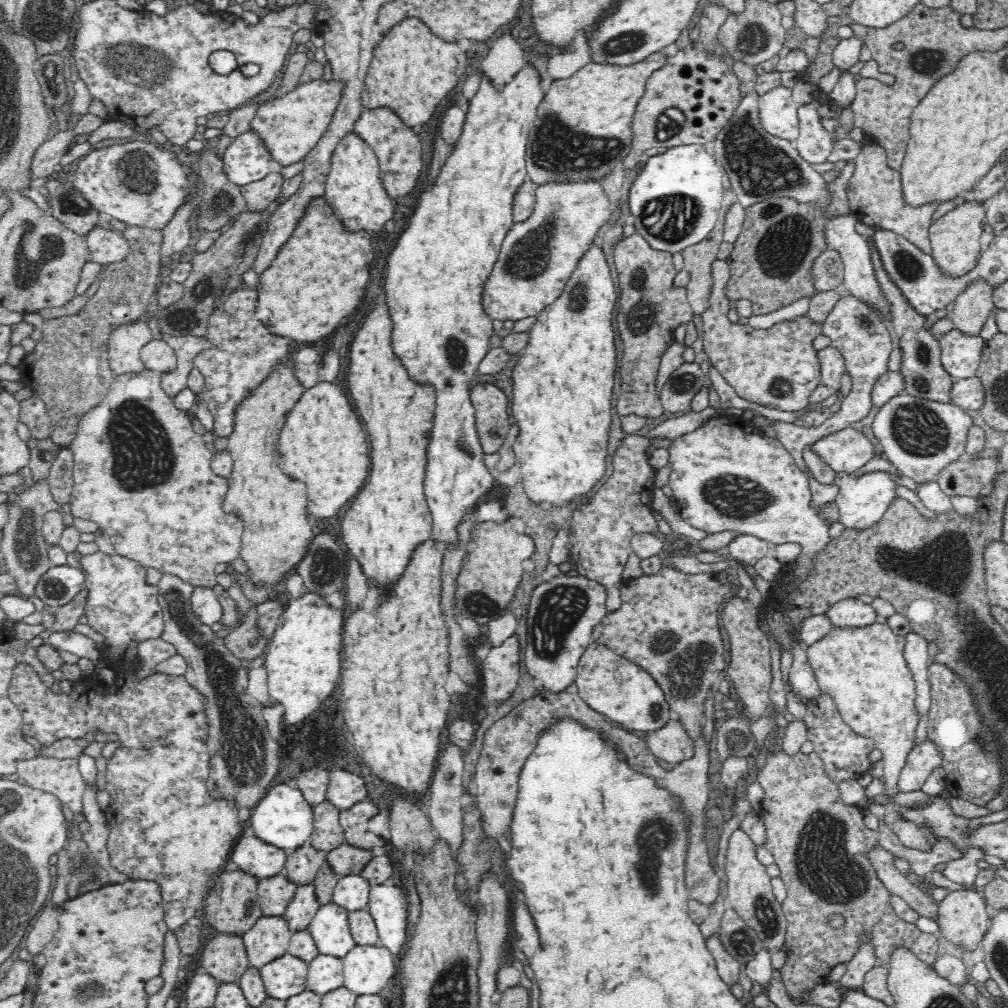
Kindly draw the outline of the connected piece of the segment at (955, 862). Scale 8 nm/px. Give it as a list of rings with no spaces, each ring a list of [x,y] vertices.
[[[970,848],[960,858],[950,859],[942,870],[942,876],[948,878],[950,882],[962,885],[963,888],[975,888],[974,881],[979,870],[978,861],[983,856],[981,850]]]

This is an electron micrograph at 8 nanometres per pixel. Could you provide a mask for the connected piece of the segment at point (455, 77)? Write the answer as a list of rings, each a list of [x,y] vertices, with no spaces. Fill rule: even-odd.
[[[406,18],[379,39],[365,79],[362,103],[366,110],[387,109],[414,130],[424,126],[466,74],[466,52],[457,43],[434,38],[427,26]],[[382,40],[382,42],[380,42]]]

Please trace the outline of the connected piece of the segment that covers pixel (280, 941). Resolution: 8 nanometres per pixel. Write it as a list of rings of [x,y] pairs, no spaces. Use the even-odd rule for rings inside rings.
[[[262,916],[252,929],[243,934],[249,966],[260,970],[288,952],[293,932],[280,916]]]

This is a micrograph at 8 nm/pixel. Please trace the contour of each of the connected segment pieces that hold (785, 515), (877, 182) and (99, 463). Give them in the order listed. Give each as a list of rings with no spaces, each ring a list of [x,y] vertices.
[[[711,418],[696,430],[674,438],[668,447],[668,454],[668,486],[673,490],[672,499],[680,517],[690,526],[702,529],[708,534],[730,530],[740,535],[754,535],[768,541],[771,547],[786,543],[800,545],[802,550],[795,561],[792,580],[788,574],[783,582],[777,584],[778,590],[783,594],[782,608],[784,612],[788,612],[792,608],[790,595],[797,592],[801,583],[809,580],[815,561],[832,541],[829,535],[830,526],[818,518],[819,507],[810,506],[811,488],[806,473],[798,467],[781,442],[774,437],[762,435],[744,418]]]
[[[864,144],[864,148],[860,150],[847,184],[850,215],[855,216],[857,222],[868,224],[874,230],[889,230],[899,234],[930,253],[929,228],[939,203],[935,202],[934,205],[925,205],[918,209],[906,205],[906,202],[903,202],[900,173],[888,166],[887,156],[886,150],[879,145],[865,146]]]
[[[144,370],[138,374],[122,374],[116,376],[112,386],[106,394],[106,398],[89,410],[77,424],[75,438],[69,444],[72,447],[74,470],[73,470],[73,498],[70,500],[70,509],[73,516],[82,520],[92,520],[98,524],[99,529],[110,534],[113,541],[114,556],[122,556],[130,561],[138,562],[141,566],[154,568],[162,574],[172,574],[180,578],[184,583],[192,587],[209,587],[213,589],[216,582],[216,566],[218,564],[231,563],[239,558],[241,552],[241,536],[243,533],[242,522],[238,518],[226,518],[222,512],[224,494],[228,492],[228,479],[216,476],[211,470],[214,454],[208,450],[202,435],[196,433],[192,427],[191,419],[187,411],[180,410],[172,398],[170,398],[161,387],[161,375],[151,370]]]

